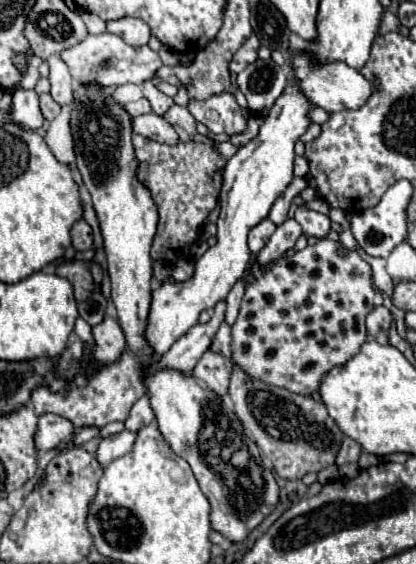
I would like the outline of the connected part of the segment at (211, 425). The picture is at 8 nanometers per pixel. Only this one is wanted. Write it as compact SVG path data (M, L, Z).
M159 370L145 376L145 386L159 432L173 454L189 462L201 492L211 504L211 528L235 544L243 542L279 500L279 486L273 472L263 466L257 444L245 436L241 420L225 408L223 398L203 388L191 374Z

